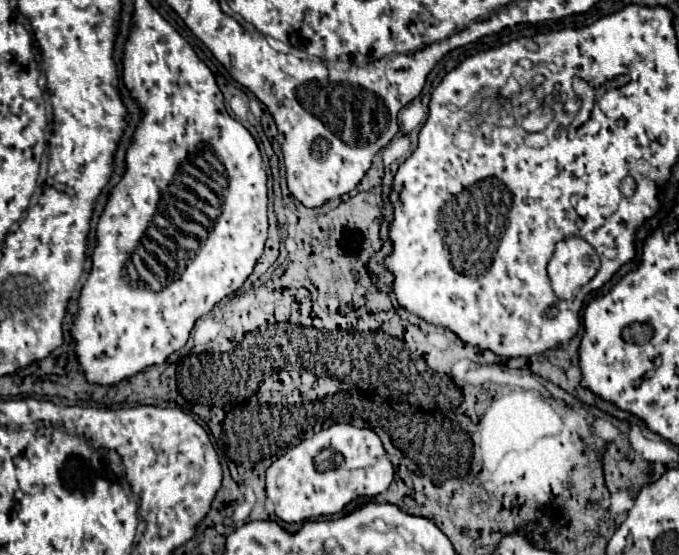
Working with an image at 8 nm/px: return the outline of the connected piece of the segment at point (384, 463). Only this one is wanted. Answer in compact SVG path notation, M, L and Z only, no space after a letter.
M334 424L294 446L266 470L266 496L282 522L306 522L310 518L338 514L356 498L378 496L393 479L394 466L372 430Z

